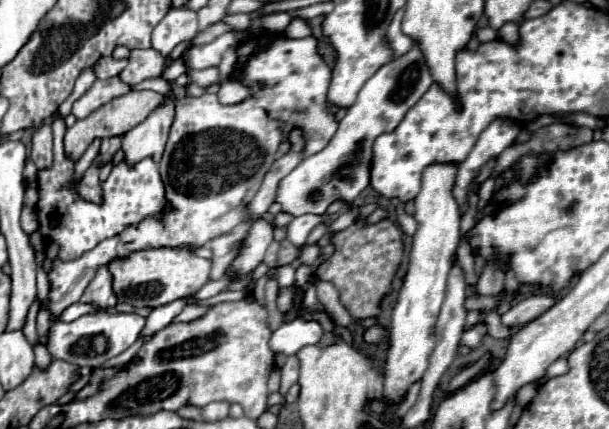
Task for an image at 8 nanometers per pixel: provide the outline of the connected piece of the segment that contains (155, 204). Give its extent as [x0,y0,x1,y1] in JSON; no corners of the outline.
[36,115,164,261]

